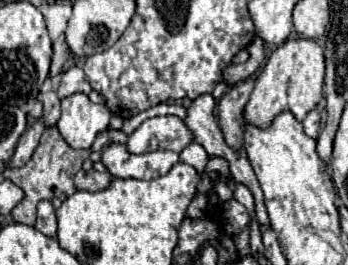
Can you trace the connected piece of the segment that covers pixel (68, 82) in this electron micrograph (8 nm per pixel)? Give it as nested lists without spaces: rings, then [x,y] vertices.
[[[74,66],[70,70],[64,72],[62,80],[60,80],[60,88],[58,88],[58,96],[60,98],[66,98],[70,94],[76,94],[76,92],[84,92],[84,94],[90,94],[90,82],[86,80],[82,68]]]

